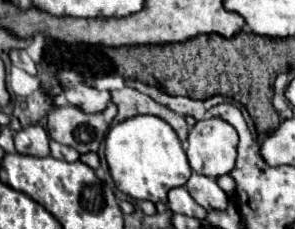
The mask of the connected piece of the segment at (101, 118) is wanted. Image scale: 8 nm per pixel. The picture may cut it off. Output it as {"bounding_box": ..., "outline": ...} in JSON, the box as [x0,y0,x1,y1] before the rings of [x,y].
{"bounding_box":[47,103,117,153],"outline":[[[113,103],[99,113],[83,113],[75,105],[63,105],[49,111],[47,129],[57,143],[69,145],[79,153],[89,153],[99,149],[115,113],[117,107]]]}

